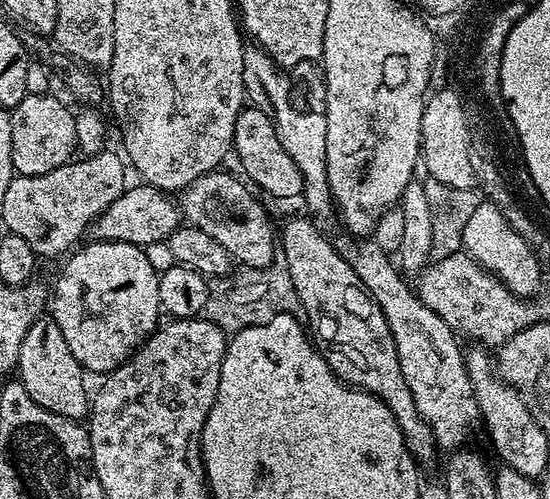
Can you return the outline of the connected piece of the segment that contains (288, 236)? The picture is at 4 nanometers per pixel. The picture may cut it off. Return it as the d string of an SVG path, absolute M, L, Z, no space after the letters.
M290 219L280 227L280 255L291 275L301 314L335 375L343 383L384 401L396 417L411 455L419 464L432 462L440 446L416 407L416 397L412 397L404 373L400 373L392 329L388 329L380 305L366 292L352 265L334 248L331 236L326 236L310 219Z

